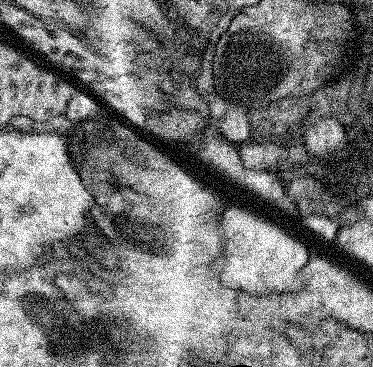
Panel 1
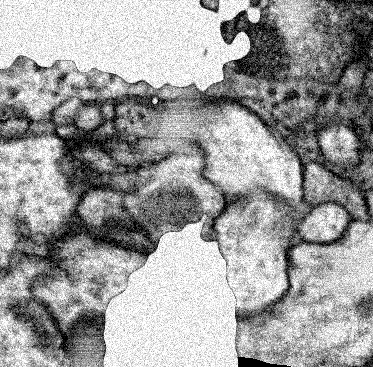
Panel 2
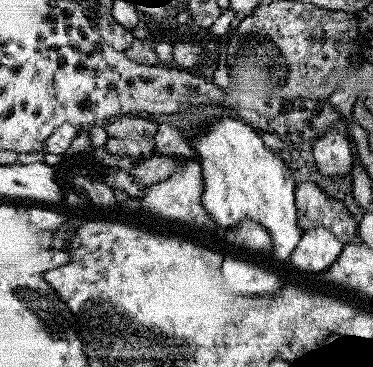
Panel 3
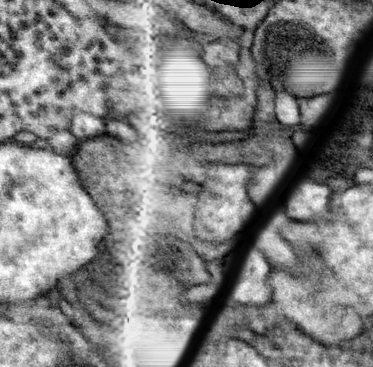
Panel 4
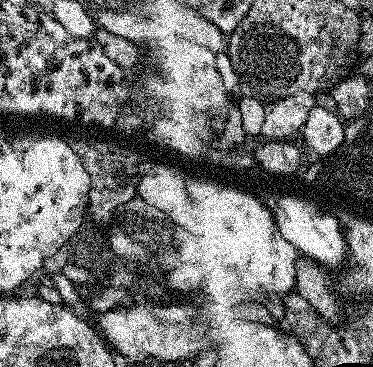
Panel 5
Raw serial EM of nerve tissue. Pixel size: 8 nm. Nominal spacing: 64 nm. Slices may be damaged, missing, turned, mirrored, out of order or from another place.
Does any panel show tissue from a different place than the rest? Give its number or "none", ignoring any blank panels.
none

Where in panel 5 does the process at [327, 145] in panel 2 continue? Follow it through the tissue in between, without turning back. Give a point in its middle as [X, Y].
[324, 132]

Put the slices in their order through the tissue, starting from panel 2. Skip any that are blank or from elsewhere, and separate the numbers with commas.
2, 3, 1, 4, 5

